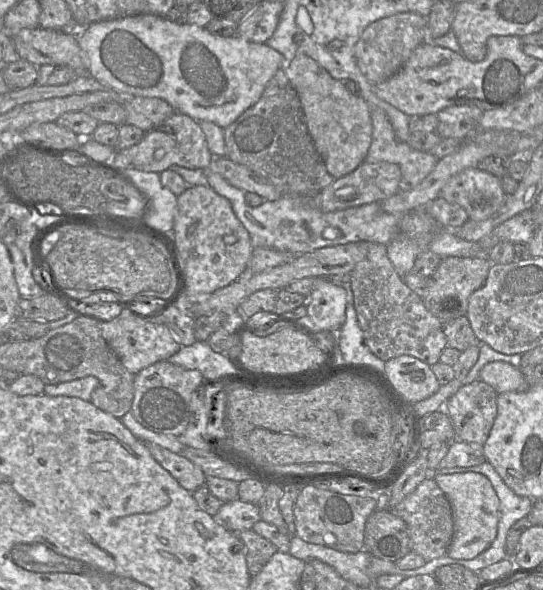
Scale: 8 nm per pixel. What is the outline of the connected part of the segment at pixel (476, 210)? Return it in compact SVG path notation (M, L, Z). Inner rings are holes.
M467 168L448 180L439 197L462 207L470 220L481 221L499 210L506 194L500 179L479 168Z

